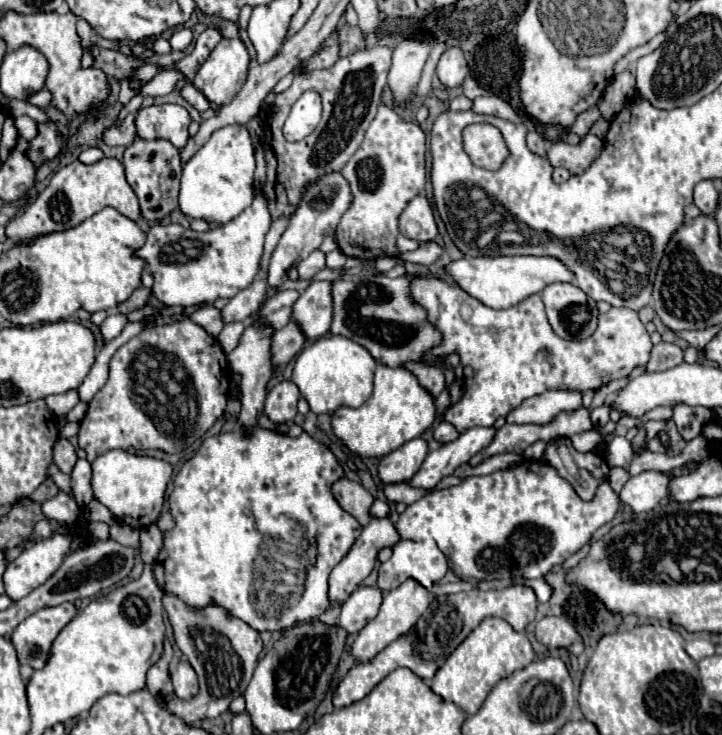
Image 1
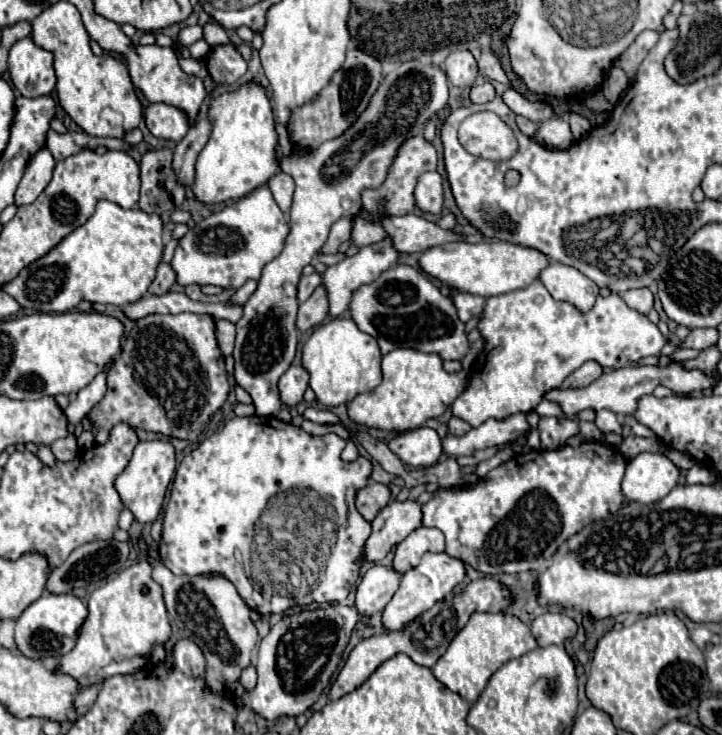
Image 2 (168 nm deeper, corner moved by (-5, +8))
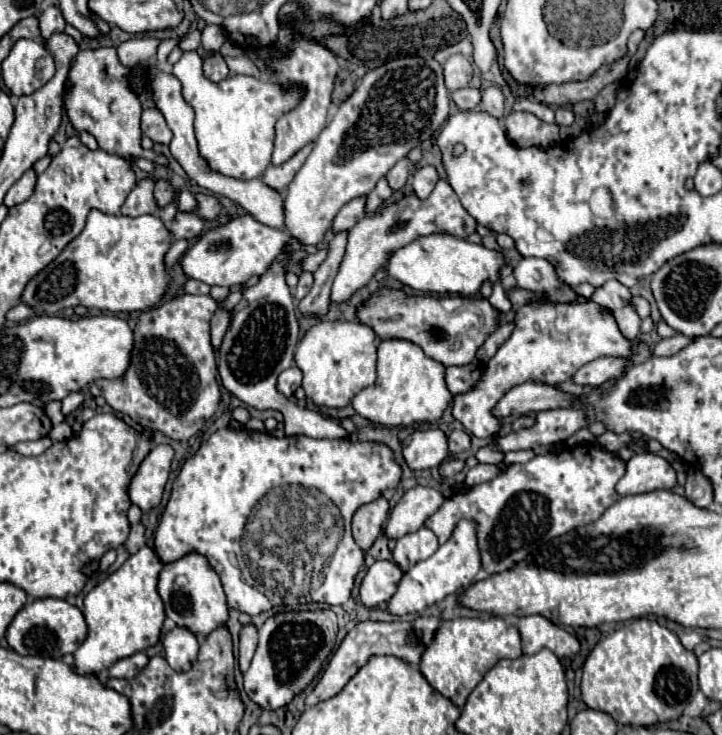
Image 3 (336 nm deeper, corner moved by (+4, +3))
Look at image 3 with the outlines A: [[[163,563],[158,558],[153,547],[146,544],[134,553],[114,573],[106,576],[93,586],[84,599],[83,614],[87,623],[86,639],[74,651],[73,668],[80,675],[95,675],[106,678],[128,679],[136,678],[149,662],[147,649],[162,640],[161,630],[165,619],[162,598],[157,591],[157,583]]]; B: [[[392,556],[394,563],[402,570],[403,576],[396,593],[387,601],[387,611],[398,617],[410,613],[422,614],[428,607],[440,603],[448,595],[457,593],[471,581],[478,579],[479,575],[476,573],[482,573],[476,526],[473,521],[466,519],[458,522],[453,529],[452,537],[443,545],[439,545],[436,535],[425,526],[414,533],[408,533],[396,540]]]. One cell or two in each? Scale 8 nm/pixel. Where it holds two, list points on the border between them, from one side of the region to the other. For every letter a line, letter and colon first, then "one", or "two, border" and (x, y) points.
A: two, border (144, 651), (134, 652), (118, 659), (105, 673)
B: two, border (439, 545), (434, 552), (426, 558), (418, 560), (403, 572)

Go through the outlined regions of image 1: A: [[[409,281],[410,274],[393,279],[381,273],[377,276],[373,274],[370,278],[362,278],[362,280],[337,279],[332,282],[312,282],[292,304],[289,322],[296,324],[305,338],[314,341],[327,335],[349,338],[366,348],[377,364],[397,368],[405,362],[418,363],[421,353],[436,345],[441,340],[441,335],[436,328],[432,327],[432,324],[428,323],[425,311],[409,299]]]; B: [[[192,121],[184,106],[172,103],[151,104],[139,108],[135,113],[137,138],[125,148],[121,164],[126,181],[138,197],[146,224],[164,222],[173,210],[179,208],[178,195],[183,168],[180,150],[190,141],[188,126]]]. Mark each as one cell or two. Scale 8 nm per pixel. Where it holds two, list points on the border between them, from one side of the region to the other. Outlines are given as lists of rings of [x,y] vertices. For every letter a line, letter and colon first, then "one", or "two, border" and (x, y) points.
A: two, border (331, 282), (332, 319), (329, 325), (329, 334)
B: two, border (137, 137), (144, 139), (167, 139), (179, 151)

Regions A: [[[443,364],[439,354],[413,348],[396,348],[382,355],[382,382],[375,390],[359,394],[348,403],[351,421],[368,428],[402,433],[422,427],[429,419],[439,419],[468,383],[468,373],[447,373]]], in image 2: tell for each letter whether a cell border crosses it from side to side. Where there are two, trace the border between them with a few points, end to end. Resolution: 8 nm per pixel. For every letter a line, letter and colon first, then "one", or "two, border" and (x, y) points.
A: one

